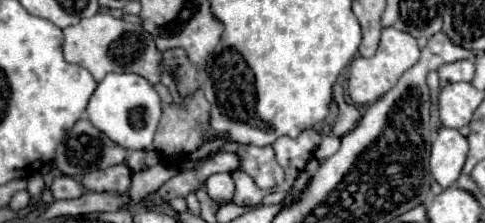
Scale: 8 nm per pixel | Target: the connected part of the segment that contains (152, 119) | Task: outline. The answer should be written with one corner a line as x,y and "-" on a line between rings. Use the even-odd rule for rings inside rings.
107,73
103,81
97,83
91,103
91,123
107,133
111,141
125,149
151,149
153,135
161,117
161,99
155,87
137,73

